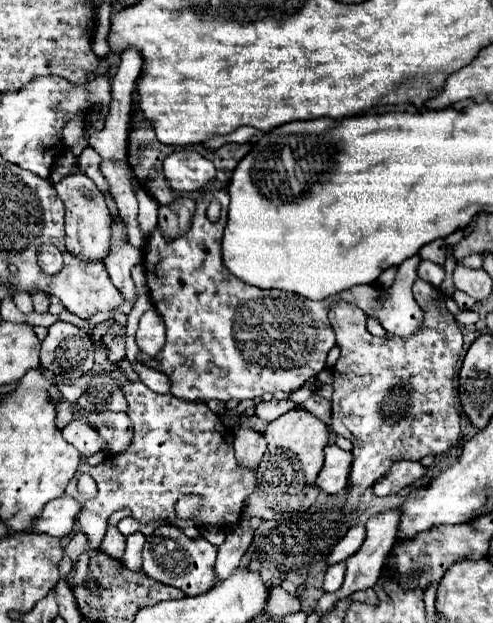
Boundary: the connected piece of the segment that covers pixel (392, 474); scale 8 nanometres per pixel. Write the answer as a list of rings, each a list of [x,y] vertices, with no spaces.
[[[400,460],[394,462],[394,466],[378,478],[378,482],[372,486],[376,496],[388,496],[400,492],[404,486],[414,484],[418,478],[426,474],[426,468],[420,462],[410,462],[410,460]]]

